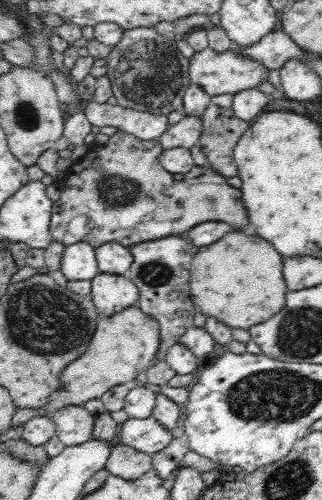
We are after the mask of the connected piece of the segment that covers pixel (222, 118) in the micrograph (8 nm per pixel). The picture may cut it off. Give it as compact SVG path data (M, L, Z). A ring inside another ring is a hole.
M214 103L208 105L200 119L198 145L208 159L208 166L222 177L236 177L238 165L234 160L234 147L251 123L239 119L232 107Z

